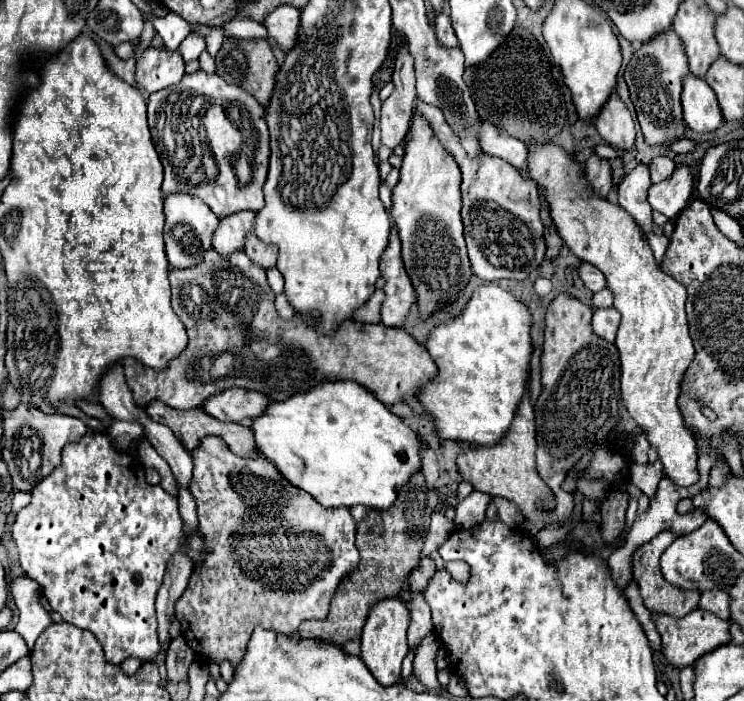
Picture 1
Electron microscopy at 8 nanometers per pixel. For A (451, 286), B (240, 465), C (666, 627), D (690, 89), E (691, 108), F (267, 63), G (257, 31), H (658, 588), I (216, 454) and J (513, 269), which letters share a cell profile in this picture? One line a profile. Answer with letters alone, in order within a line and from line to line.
A
B I
C
D E
F
G
H
J

